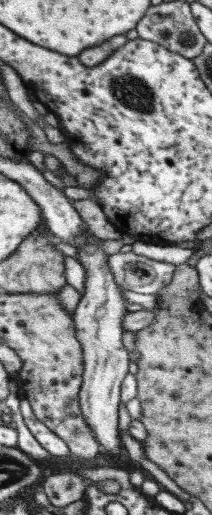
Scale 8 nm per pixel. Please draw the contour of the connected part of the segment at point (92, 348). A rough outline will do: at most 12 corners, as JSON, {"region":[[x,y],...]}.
{"region":[[96,245],[75,247],[84,295],[71,315],[82,351],[81,416],[118,463],[117,411],[130,353],[127,312]]}

